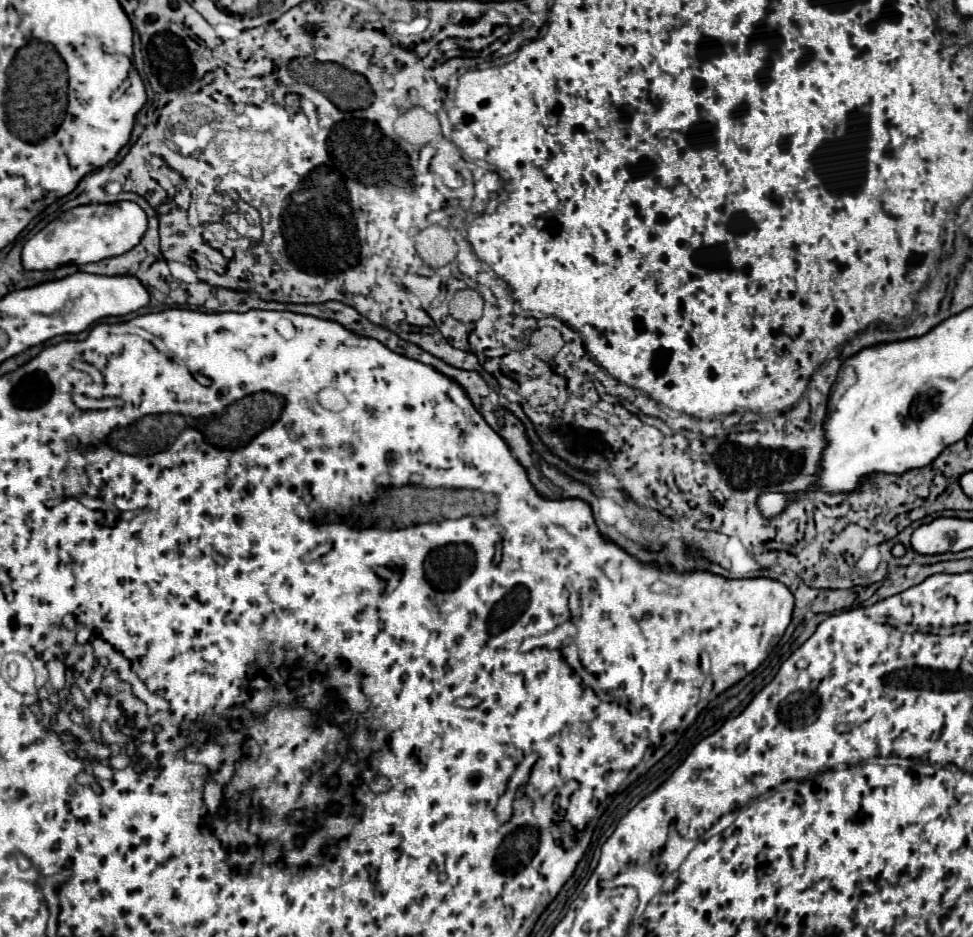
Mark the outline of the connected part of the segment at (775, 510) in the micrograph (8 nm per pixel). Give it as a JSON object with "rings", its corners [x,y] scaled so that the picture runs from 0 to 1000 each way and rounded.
{"rings":[[[781,527],[779,531],[779,540],[781,540],[781,546],[787,551],[787,553],[793,553],[798,549],[802,549],[806,542],[808,542],[808,529],[806,527]]]}

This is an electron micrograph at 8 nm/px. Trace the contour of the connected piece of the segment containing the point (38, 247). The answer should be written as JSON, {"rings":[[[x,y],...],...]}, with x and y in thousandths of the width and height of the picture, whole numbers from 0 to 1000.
{"rings":[[[134,213],[117,218],[90,218],[78,220],[68,231],[51,237],[45,245],[33,252],[23,265],[23,282],[29,288],[55,288],[58,284],[76,280],[92,282],[99,277],[123,273],[136,267],[152,243],[150,226]]]}

